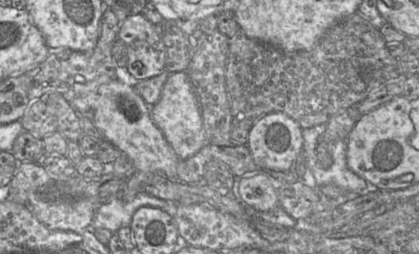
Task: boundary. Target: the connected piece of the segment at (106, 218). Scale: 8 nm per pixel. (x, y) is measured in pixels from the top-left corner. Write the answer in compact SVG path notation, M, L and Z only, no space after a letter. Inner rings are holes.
M140 191L130 202L124 202L115 197L98 206L91 223L91 229L107 229L112 233L116 233L122 227L130 227L135 211L142 206L159 208L174 217L177 205L174 202L154 197L144 191Z

